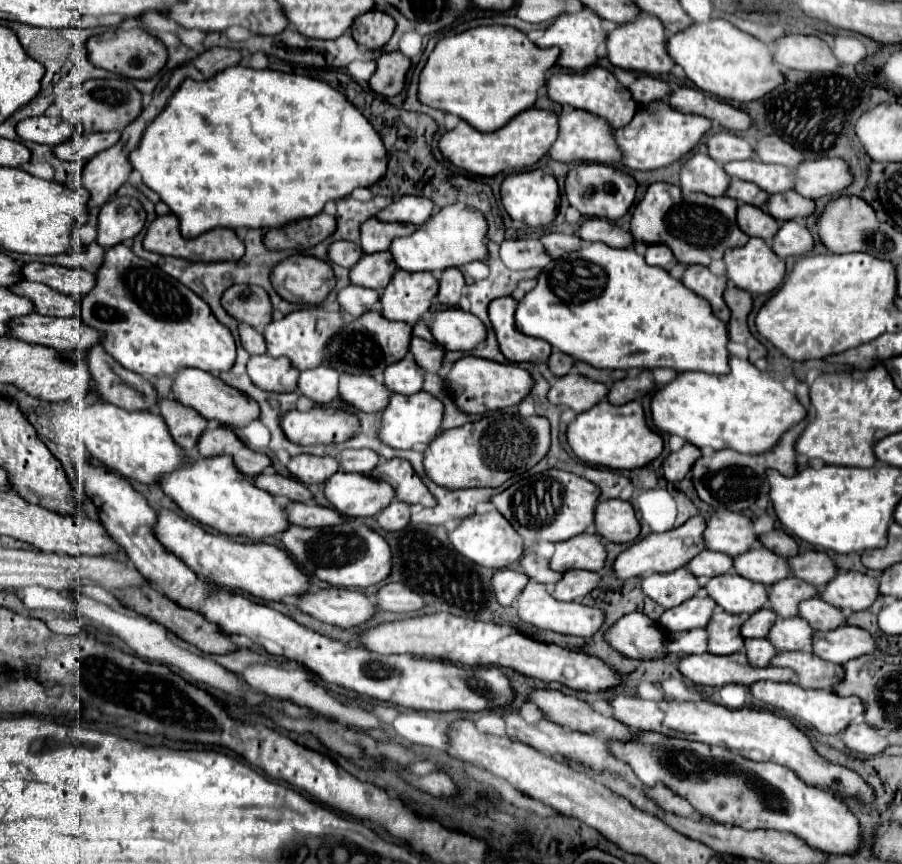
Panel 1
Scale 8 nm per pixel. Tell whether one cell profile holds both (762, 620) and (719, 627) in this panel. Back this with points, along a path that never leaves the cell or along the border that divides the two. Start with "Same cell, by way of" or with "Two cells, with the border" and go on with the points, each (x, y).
Two cells, with the border (745, 639), (742, 636), (741, 627), (748, 621), (749, 615)

